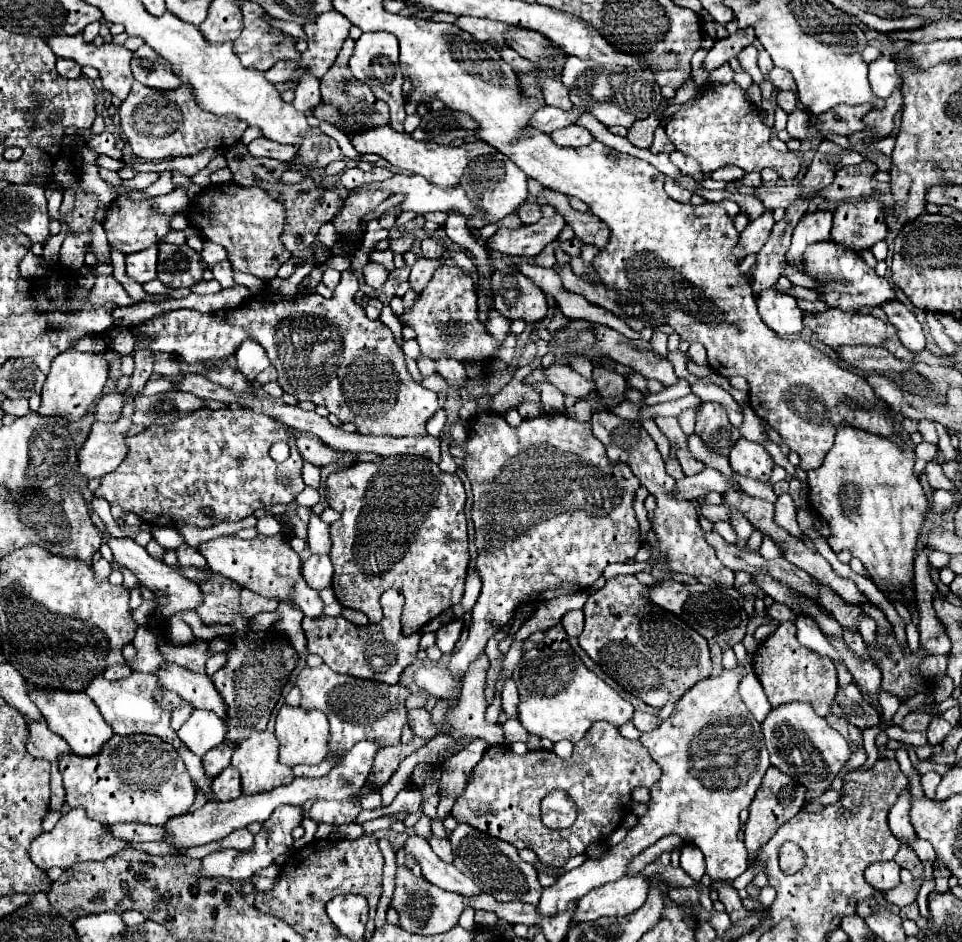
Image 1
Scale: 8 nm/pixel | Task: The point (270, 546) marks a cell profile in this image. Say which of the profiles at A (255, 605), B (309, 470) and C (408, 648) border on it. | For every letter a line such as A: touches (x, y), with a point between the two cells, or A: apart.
A: touches (261, 594)
B: apart
C: touches (313, 616)

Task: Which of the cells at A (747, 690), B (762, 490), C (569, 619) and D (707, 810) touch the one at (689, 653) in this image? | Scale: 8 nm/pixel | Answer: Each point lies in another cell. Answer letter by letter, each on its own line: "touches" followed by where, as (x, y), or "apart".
A: apart
B: apart
C: touches (583, 623)
D: touches (693, 686)

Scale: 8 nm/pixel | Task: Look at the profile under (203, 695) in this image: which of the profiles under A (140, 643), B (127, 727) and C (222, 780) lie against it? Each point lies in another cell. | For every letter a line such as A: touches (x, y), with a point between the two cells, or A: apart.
A: touches (159, 666)
B: touches (158, 682)
C: apart

